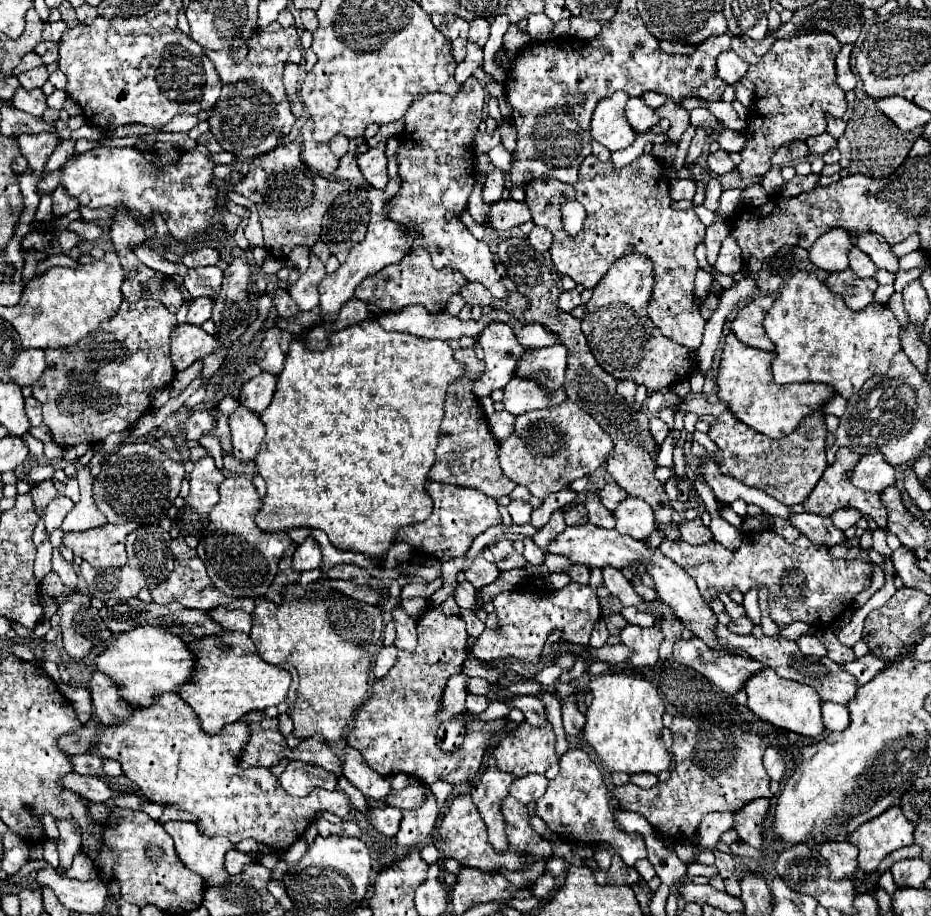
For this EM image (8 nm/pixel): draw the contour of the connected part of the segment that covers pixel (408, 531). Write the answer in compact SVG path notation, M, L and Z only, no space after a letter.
M428 481L426 491L434 501L432 515L422 523L402 527L402 531L398 531L396 535L396 541L410 543L418 553L430 553L440 561L462 557L476 535L484 533L492 525L502 523L496 499L480 493L478 489L466 489L458 485L442 485L442 483Z

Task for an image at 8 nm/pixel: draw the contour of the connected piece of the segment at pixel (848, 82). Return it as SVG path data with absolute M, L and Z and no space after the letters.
M842 45L838 57L836 57L836 83L842 91L852 91L856 87L856 77L850 71L850 51L852 45Z

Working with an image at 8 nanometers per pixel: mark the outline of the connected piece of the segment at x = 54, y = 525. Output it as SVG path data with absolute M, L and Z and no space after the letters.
M56 497L48 507L46 507L46 513L44 513L44 523L46 523L46 531L54 531L62 525L64 517L72 511L74 503L68 499L68 497Z

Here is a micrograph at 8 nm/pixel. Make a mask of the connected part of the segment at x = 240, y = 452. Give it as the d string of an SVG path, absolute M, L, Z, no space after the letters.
M238 405L228 421L230 421L234 457L240 461L254 459L264 439L264 423L260 421L260 415L254 415L254 411Z

